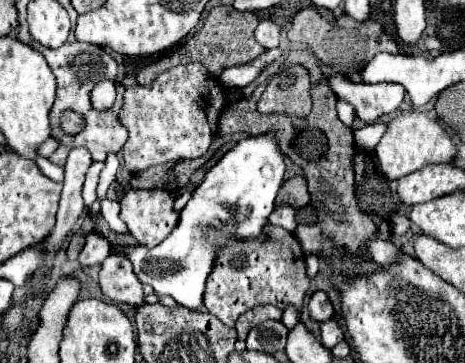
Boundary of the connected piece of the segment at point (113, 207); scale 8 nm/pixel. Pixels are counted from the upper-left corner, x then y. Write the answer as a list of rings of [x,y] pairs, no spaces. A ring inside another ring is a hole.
[[[103,200],[101,202],[101,214],[107,220],[107,224],[111,226],[111,230],[121,232],[121,234],[129,234],[127,226],[123,224],[123,220],[119,218],[119,202],[117,200]]]

